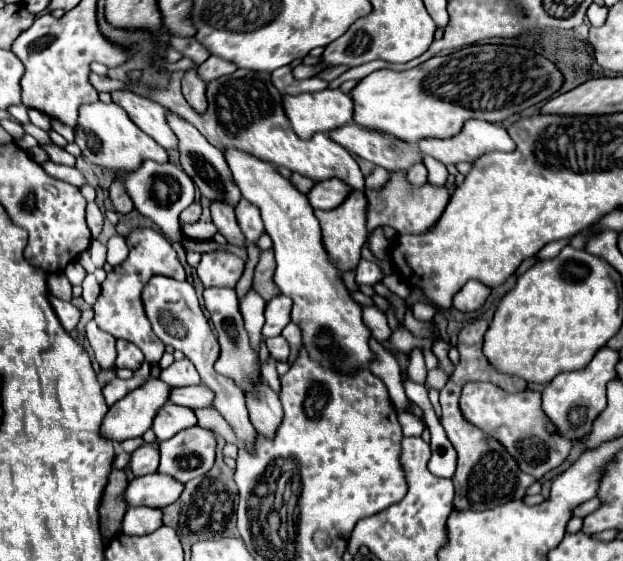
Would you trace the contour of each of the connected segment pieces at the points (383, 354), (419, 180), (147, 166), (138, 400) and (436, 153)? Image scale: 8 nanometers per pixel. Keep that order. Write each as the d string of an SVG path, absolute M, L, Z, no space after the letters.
M370 339L370 347L372 351L376 353L376 361L372 361L370 365L370 371L384 381L386 389L388 389L388 395L390 399L394 401L396 409L398 411L408 411L408 397L404 393L404 387L402 387L402 377L400 377L400 367L398 367L398 361L394 359L394 355L384 349L376 339Z
M422 163L414 165L412 169L408 169L408 173L406 173L406 179L408 179L412 185L416 185L416 187L424 185L424 183L426 183L426 167L424 167Z
M144 161L138 171L118 173L118 177L124 179L126 191L132 197L136 209L144 217L150 217L162 229L162 233L168 239L180 241L182 235L180 235L178 215L194 201L194 183L192 183L192 179L180 167L176 167L172 163L156 163L156 161Z
M148 379L144 385L140 385L138 389L134 389L132 393L128 393L124 399L120 399L118 403L114 403L110 407L110 411L106 413L104 421L102 421L102 435L110 437L112 441L124 441L124 439L132 439L132 437L142 437L150 427L152 421L156 417L156 413L160 411L160 407L168 401L172 387L168 383L164 383L162 379Z
M470 119L460 135L450 139L420 139L420 149L438 159L444 165L456 165L460 161L474 163L486 151L514 151L516 143L510 139L508 131L500 125Z

